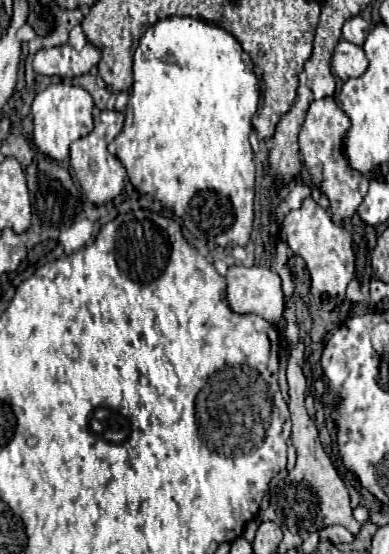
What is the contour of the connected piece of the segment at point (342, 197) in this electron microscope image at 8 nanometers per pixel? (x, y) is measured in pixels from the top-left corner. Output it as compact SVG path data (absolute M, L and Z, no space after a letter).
M322 98L310 102L304 126L298 136L300 156L306 172L310 174L310 178L320 178L320 190L330 200L330 214L334 222L342 222L344 218L354 216L368 192L368 180L364 176L358 176L358 172L350 172L346 156L342 156L342 136L346 134L346 128L350 128L350 120L346 120L346 114L338 108L336 100Z

